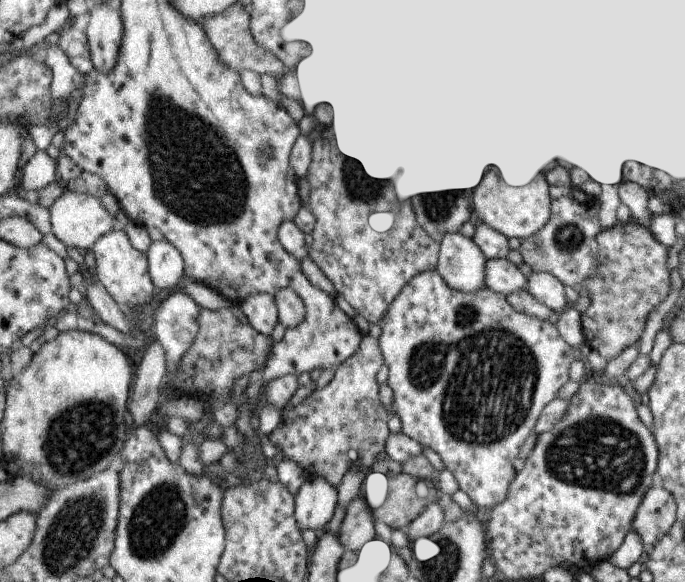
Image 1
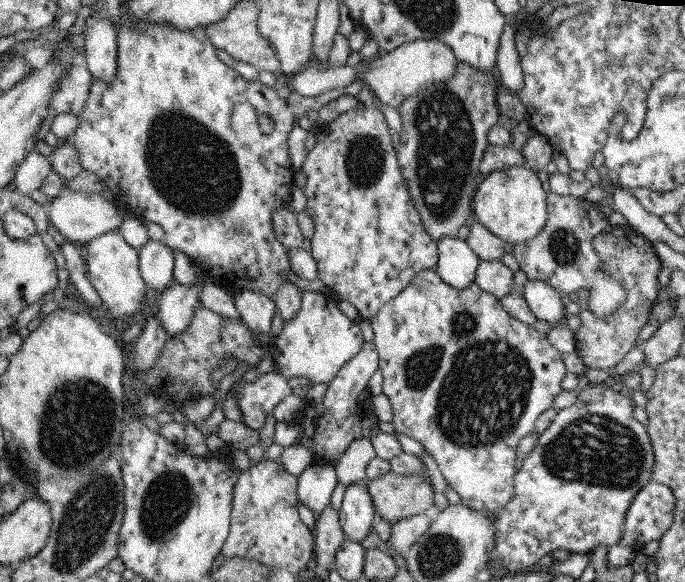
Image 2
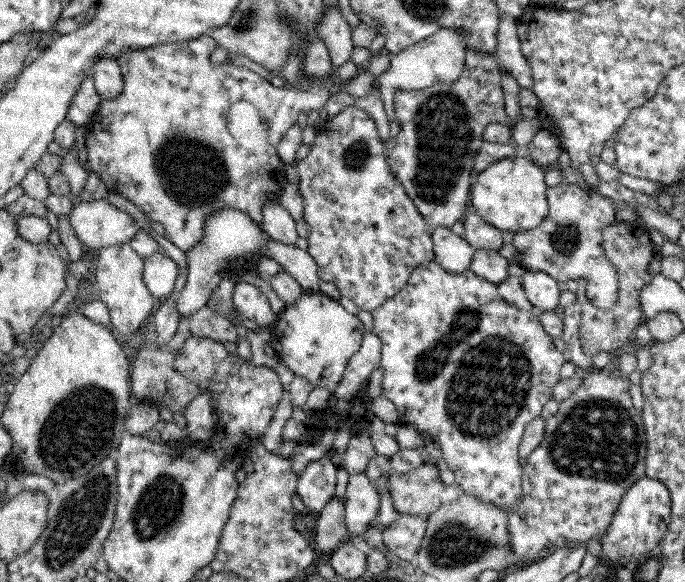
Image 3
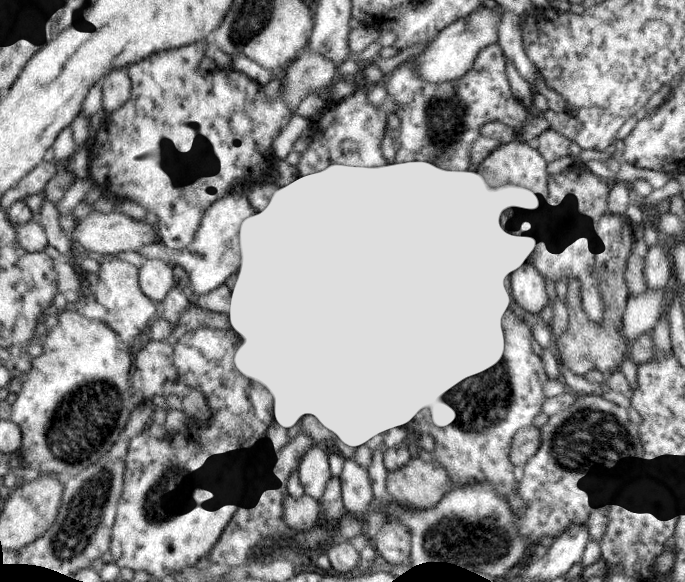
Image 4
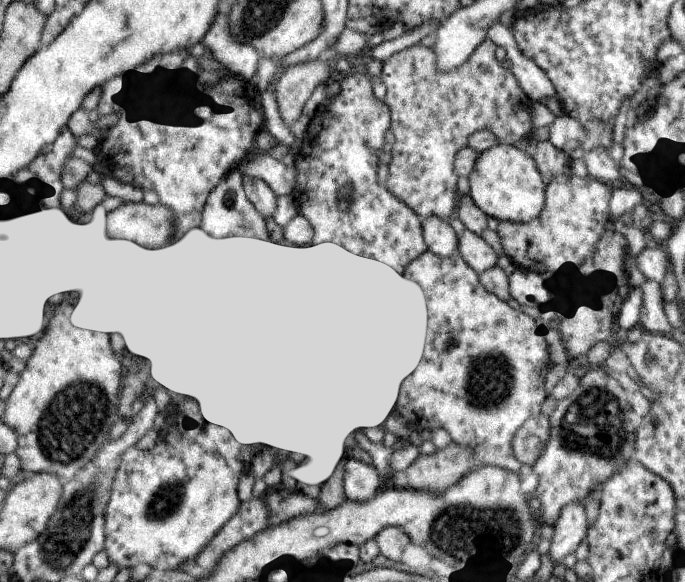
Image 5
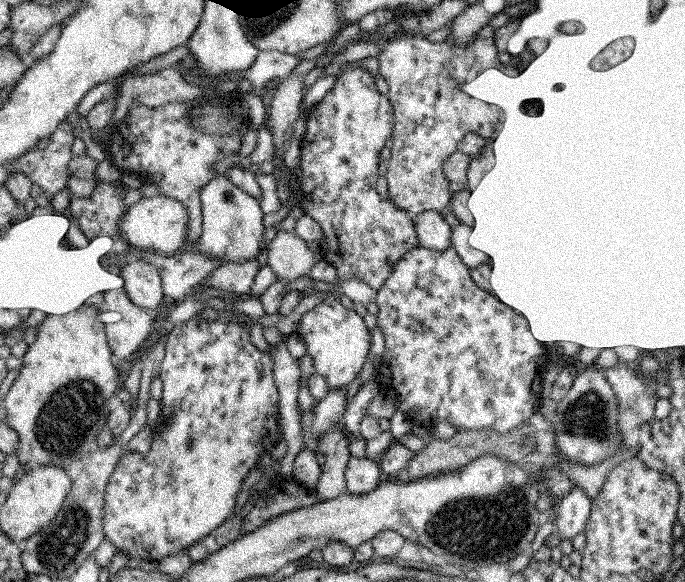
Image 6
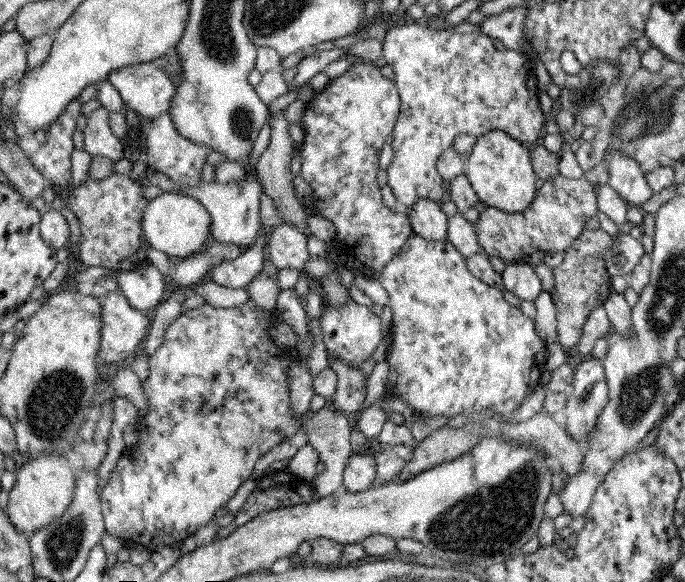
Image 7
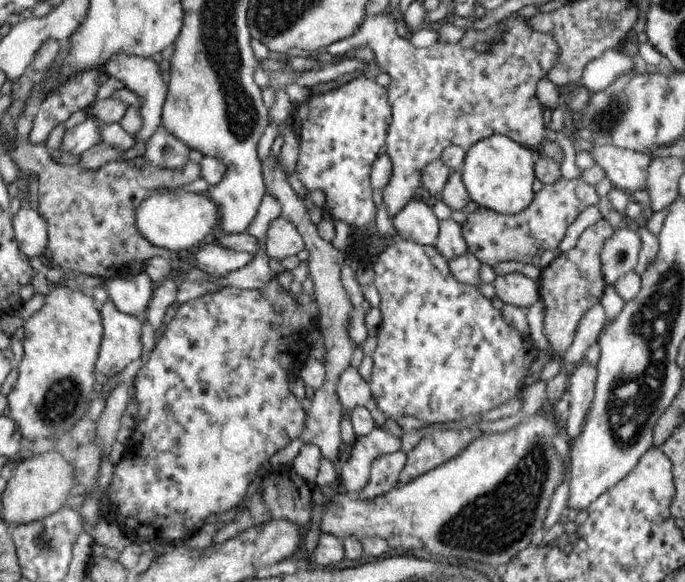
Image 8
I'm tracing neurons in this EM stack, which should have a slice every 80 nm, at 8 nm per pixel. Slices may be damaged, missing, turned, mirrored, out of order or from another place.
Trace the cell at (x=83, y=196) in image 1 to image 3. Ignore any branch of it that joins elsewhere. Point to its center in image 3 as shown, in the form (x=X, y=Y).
(x=99, y=225)

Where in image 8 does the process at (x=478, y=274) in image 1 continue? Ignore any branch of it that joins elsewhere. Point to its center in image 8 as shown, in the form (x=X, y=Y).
(x=417, y=223)

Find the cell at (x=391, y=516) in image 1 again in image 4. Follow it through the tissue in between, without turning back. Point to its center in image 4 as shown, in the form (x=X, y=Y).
(x=419, y=487)

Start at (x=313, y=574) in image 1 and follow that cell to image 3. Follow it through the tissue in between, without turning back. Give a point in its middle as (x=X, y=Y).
(x=331, y=531)

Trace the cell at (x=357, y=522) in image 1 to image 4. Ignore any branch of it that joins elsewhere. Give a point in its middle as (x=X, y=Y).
(x=357, y=488)

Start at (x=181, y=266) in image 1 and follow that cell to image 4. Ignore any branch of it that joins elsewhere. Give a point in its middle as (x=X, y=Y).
(x=158, y=278)

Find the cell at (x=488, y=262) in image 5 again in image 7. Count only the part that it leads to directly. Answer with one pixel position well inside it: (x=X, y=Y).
(x=460, y=233)

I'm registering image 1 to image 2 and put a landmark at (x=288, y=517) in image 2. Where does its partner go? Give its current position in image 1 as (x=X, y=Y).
(x=285, y=529)

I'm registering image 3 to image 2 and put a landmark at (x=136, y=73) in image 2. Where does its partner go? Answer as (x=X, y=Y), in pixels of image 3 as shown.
(x=138, y=77)

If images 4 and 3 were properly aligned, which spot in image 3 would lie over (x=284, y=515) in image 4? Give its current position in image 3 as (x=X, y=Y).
(x=282, y=520)

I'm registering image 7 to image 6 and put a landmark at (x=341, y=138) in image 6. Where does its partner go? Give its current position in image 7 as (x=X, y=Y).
(x=343, y=135)

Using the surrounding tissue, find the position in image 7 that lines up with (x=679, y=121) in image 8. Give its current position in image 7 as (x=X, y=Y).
(x=673, y=121)

